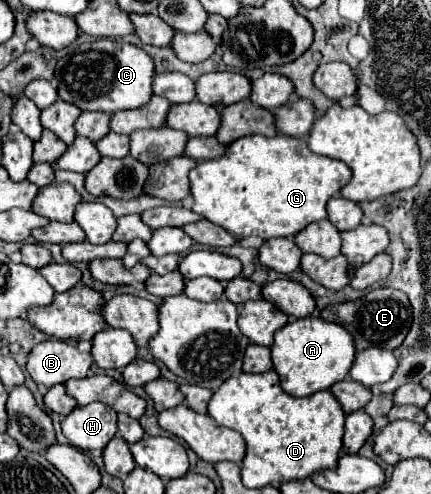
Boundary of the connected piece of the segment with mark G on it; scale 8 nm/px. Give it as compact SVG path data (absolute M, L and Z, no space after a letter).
M252 134L230 144L222 158L200 162L194 170L190 170L190 188L194 196L192 210L238 238L260 236L268 240L278 236L296 236L308 224L324 220L328 216L326 202L334 194L338 194L344 184L348 184L350 176L352 170L344 162L316 156L308 148L306 138L294 138L286 134L278 134L276 138L264 138L260 134Z

